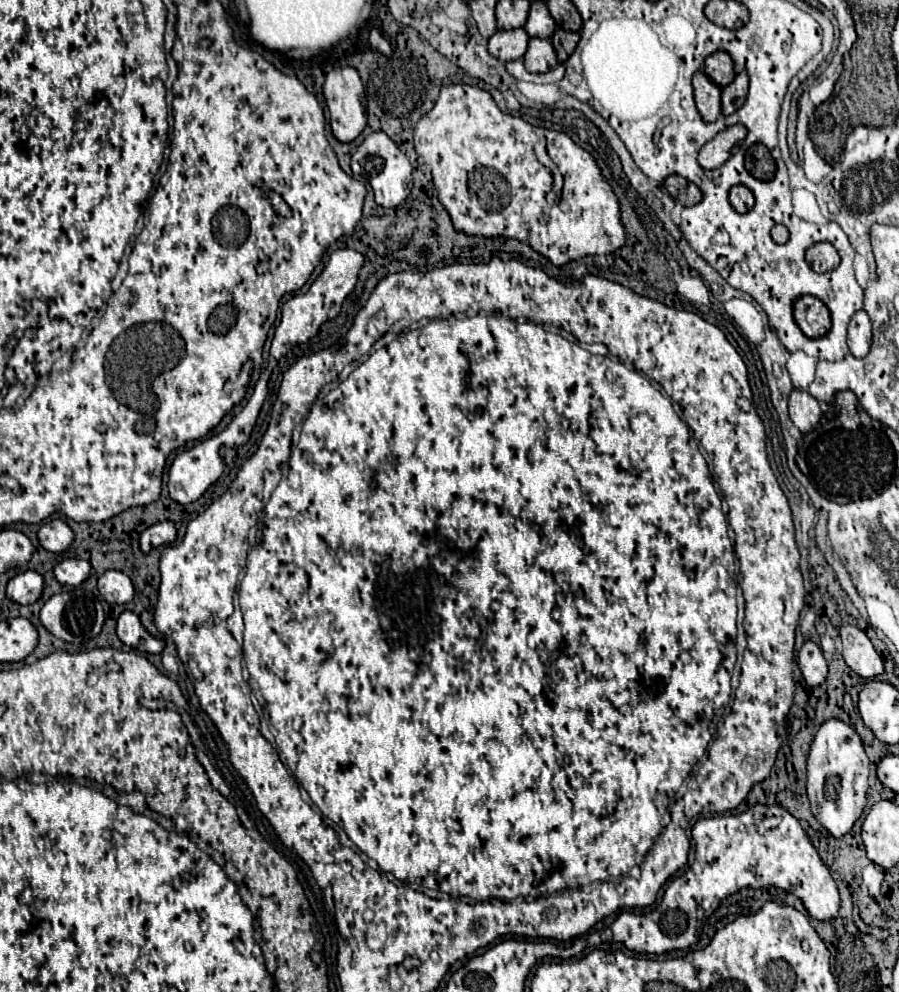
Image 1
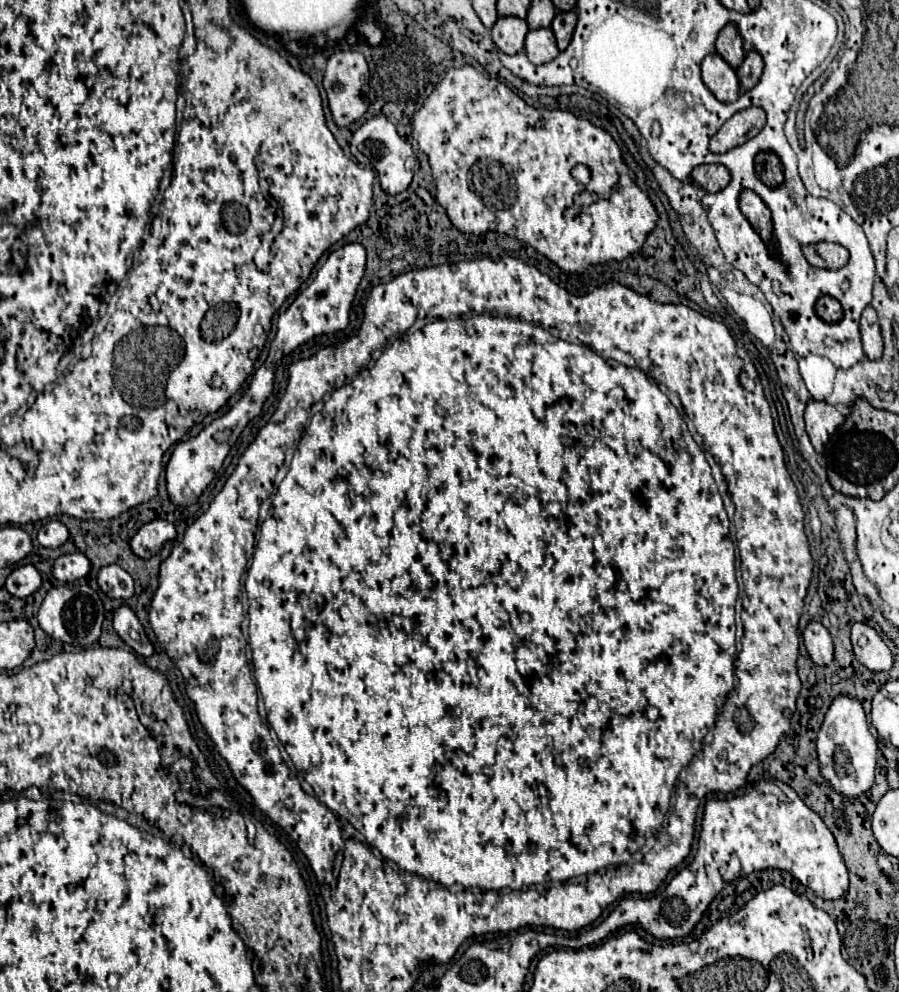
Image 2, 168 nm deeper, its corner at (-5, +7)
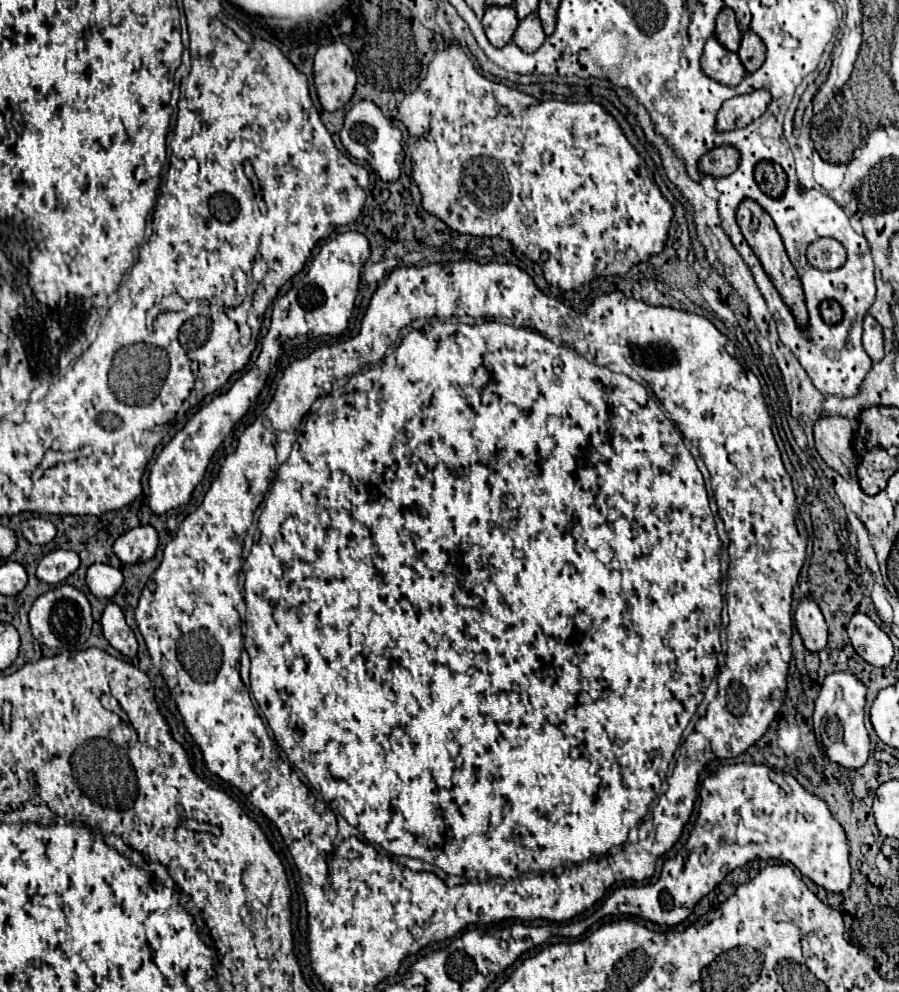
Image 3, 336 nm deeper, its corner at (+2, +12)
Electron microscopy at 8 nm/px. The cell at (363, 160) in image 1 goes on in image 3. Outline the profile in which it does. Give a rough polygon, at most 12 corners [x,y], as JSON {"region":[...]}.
{"region":[[372,101],[344,117],[340,141],[382,181],[400,177],[402,133]]}

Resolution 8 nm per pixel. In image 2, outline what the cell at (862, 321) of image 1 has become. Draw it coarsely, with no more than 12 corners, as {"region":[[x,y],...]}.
{"region":[[877,312],[861,314],[861,342],[869,360],[881,358],[883,338]]}

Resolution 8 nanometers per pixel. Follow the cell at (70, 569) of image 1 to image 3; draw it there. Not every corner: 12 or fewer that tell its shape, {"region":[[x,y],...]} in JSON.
{"region":[[56,549],[42,557],[36,577],[56,585],[80,565],[74,551]]}

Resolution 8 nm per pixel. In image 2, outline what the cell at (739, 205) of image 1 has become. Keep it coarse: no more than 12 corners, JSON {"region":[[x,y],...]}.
{"region":[[755,192],[739,194],[741,212],[759,230],[771,238],[771,214]]}

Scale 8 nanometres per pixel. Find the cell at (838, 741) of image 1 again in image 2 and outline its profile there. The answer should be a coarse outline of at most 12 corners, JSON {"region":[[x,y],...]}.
{"region":[[837,696],[817,736],[821,776],[845,798],[875,782],[877,740]]}

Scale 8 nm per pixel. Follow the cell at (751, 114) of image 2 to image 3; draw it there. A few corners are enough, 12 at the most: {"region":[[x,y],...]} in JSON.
{"region":[[770,91],[732,97],[718,111],[716,129],[746,127],[772,103]]}

